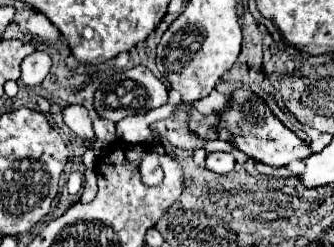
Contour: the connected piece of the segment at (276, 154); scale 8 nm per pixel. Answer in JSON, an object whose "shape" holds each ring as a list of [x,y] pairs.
{"shape":[[[235,90],[233,98],[229,100],[227,108],[219,116],[219,130],[229,130],[235,136],[235,146],[245,152],[247,156],[269,164],[269,166],[287,166],[293,160],[305,160],[313,150],[311,146],[301,140],[297,134],[293,134],[287,126],[283,126],[273,112],[267,108],[267,104],[251,90]]]}

